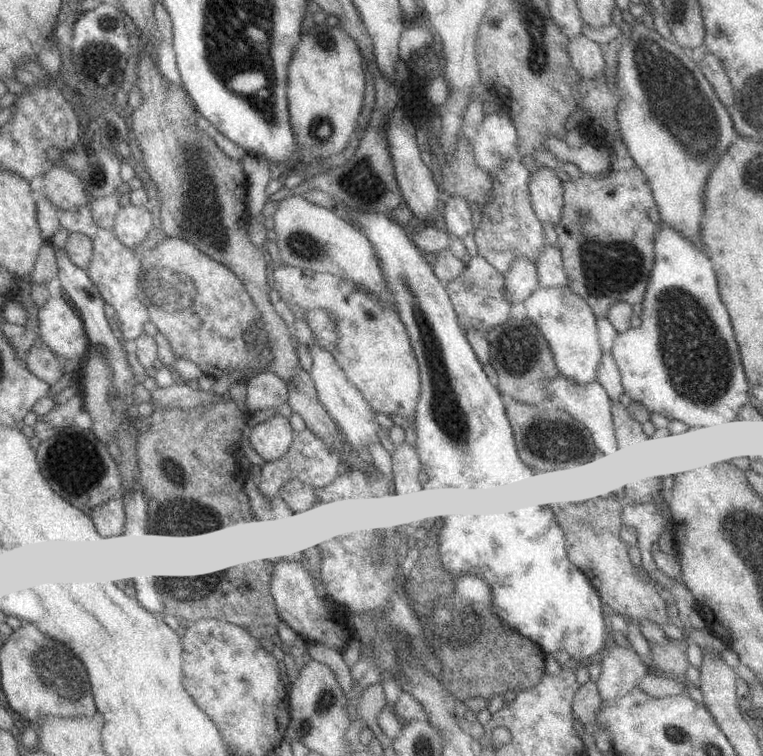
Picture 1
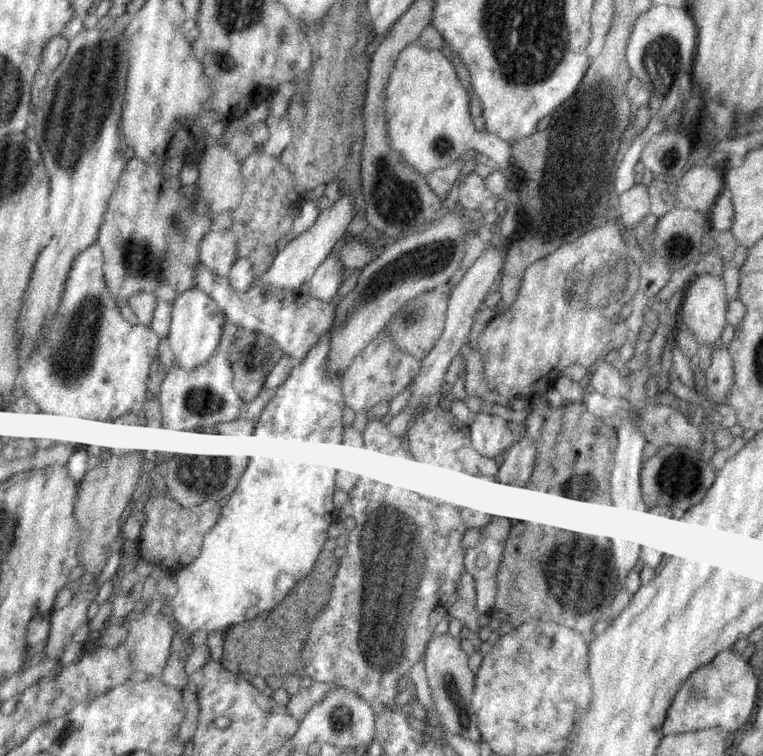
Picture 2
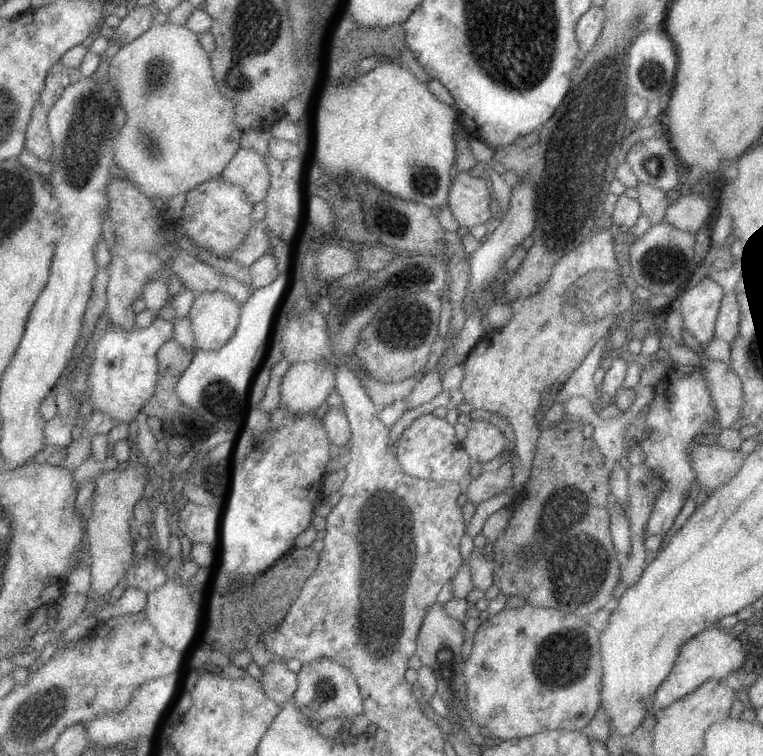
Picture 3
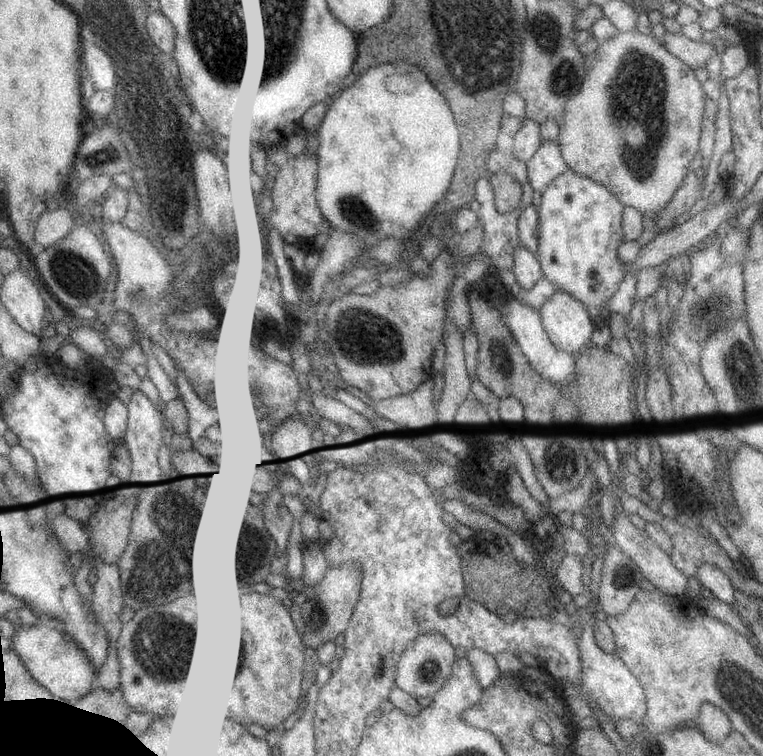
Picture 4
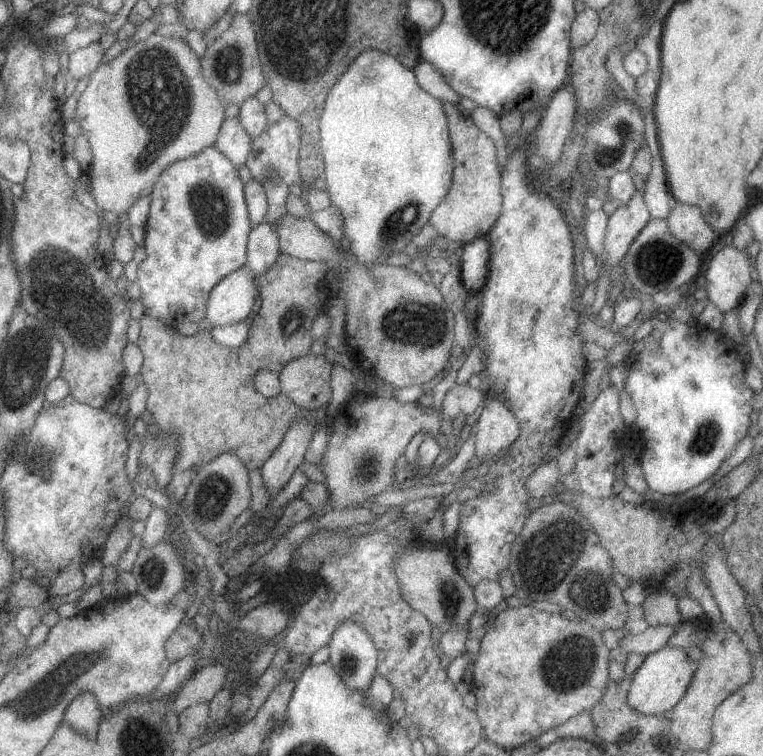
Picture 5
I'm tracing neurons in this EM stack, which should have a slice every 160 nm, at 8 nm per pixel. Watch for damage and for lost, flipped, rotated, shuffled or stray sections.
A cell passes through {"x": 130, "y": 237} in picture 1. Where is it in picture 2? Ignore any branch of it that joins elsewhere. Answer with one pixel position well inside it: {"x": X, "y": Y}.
{"x": 634, "y": 205}

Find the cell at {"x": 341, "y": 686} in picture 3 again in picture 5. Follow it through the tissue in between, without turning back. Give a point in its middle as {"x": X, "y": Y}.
{"x": 355, "y": 653}

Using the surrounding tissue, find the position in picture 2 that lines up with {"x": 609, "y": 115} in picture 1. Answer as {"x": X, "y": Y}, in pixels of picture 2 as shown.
{"x": 155, "y": 104}

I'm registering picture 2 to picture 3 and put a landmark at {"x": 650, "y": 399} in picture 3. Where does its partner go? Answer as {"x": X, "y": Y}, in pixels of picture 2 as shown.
{"x": 658, "y": 387}

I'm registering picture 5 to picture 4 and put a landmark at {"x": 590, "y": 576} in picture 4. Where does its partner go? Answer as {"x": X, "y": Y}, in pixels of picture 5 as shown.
{"x": 183, "y": 589}

